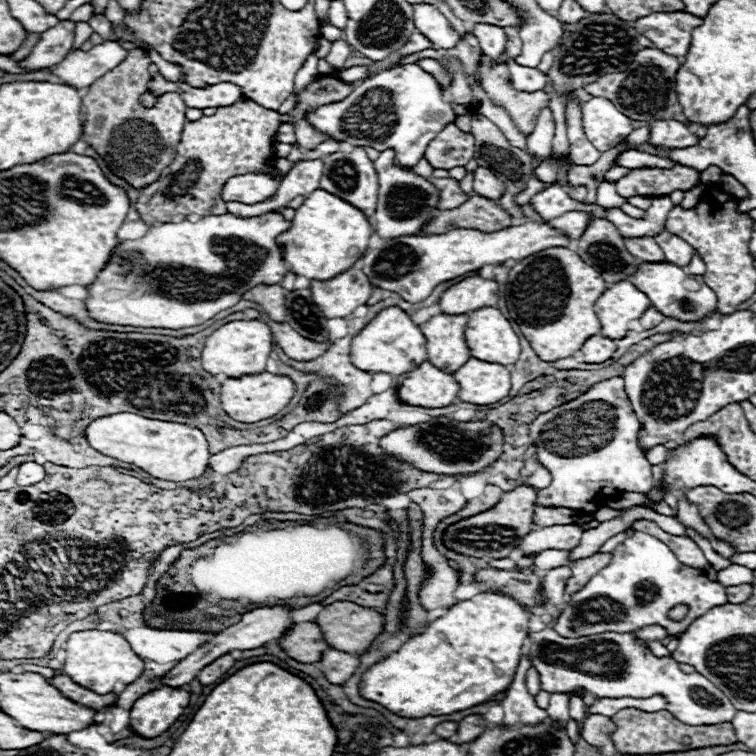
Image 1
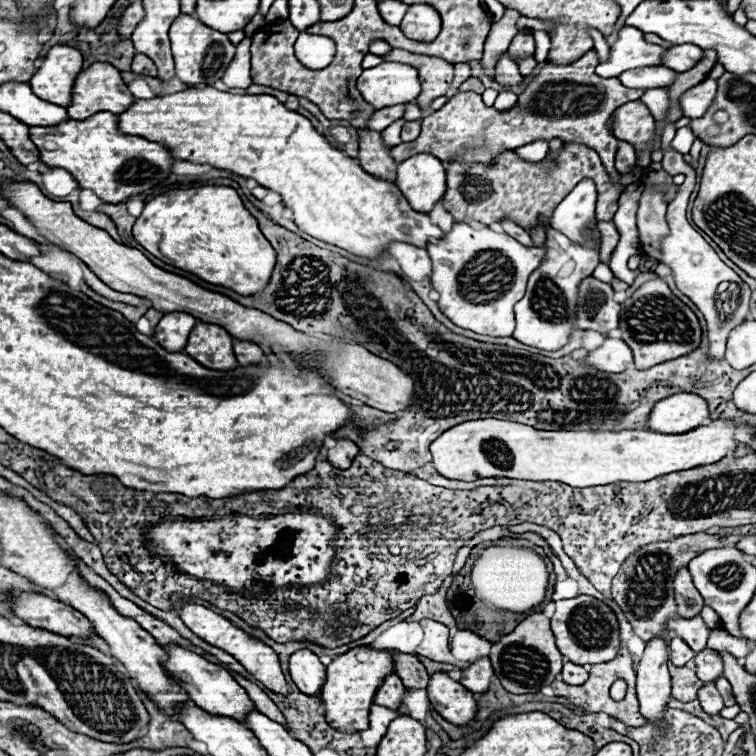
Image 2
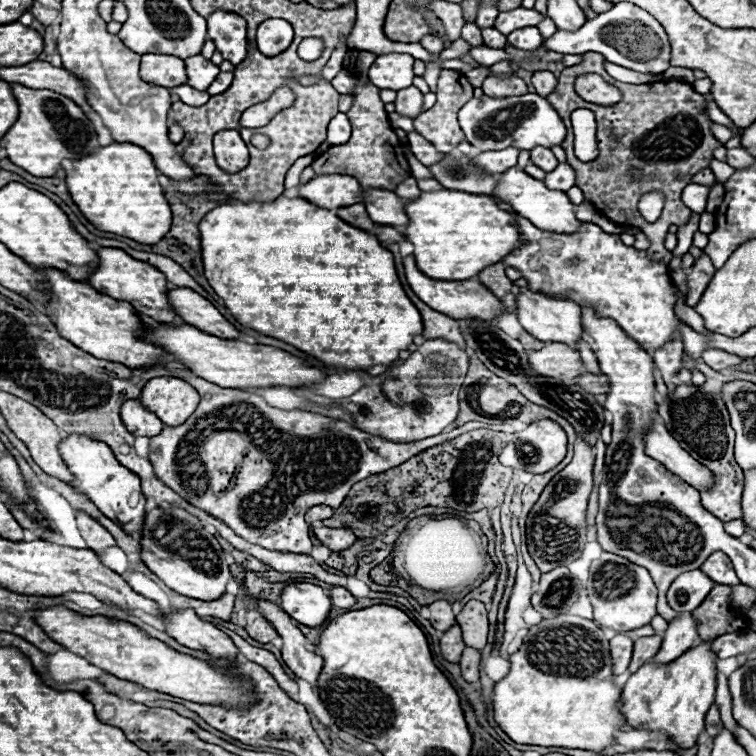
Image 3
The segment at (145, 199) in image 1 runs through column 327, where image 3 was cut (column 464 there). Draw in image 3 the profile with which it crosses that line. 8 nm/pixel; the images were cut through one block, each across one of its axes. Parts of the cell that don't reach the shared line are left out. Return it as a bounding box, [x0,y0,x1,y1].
[424,70,472,114]

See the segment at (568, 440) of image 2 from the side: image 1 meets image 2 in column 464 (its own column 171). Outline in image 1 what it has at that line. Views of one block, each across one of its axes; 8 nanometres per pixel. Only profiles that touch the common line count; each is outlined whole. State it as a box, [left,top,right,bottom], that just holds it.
[86,412,208,482]

